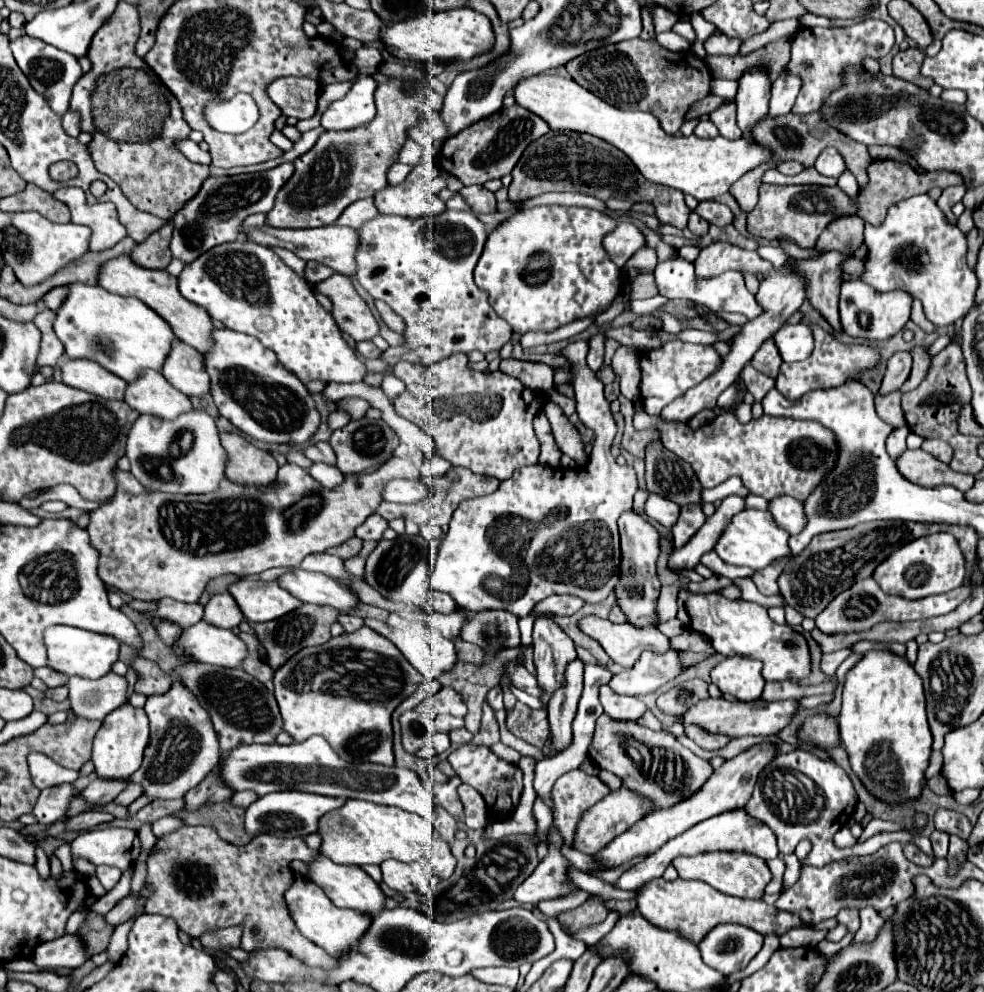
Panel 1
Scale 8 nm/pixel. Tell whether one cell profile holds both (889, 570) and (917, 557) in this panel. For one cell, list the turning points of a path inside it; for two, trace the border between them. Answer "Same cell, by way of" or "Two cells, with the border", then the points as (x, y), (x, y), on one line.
Same cell, by way of (900, 556)

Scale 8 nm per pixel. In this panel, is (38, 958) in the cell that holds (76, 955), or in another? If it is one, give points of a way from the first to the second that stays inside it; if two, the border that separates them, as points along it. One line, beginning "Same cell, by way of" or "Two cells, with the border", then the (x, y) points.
Same cell, by way of (58, 960)

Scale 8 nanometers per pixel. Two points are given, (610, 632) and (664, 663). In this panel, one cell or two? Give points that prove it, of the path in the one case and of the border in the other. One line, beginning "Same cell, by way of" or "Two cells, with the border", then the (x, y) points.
Two cells, with the border (625, 669), (631, 669), (635, 665), (635, 662), (639, 659), (639, 656), (645, 650), (650, 650), (656, 653), (666, 653), (667, 650), (671, 649)

